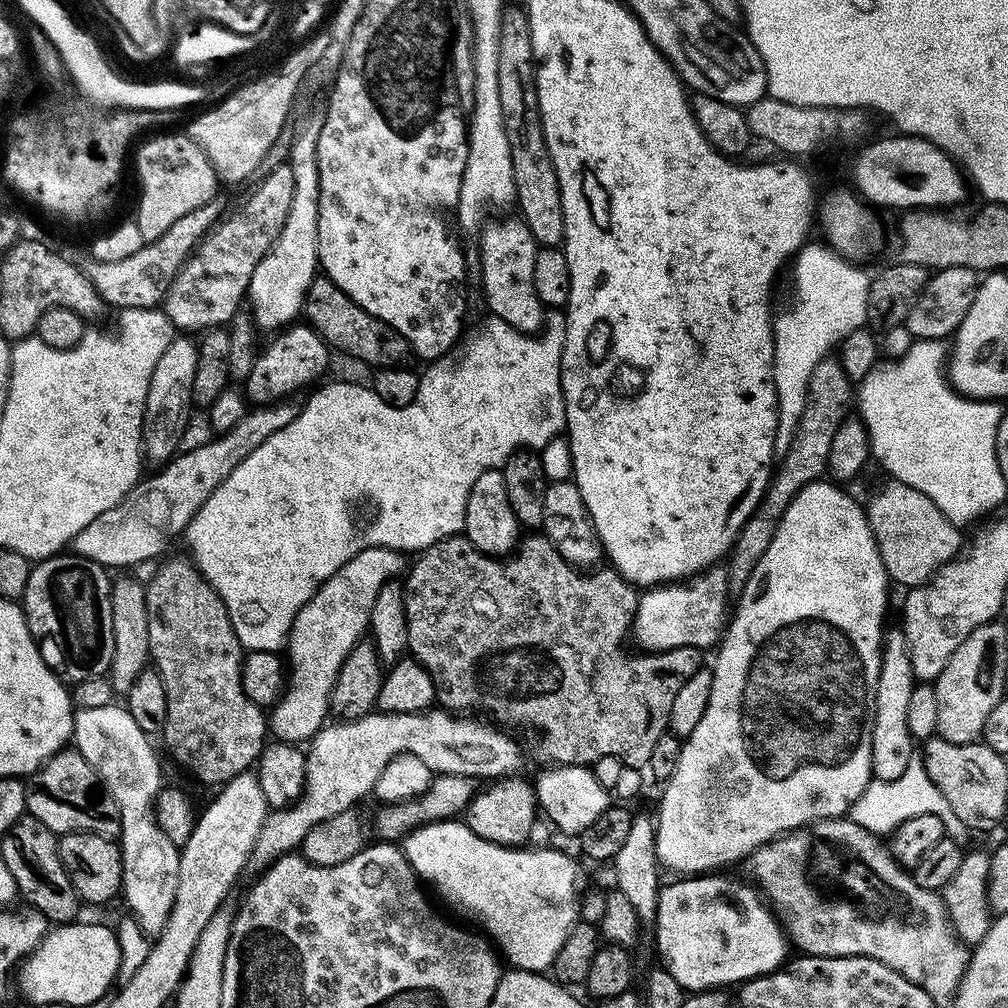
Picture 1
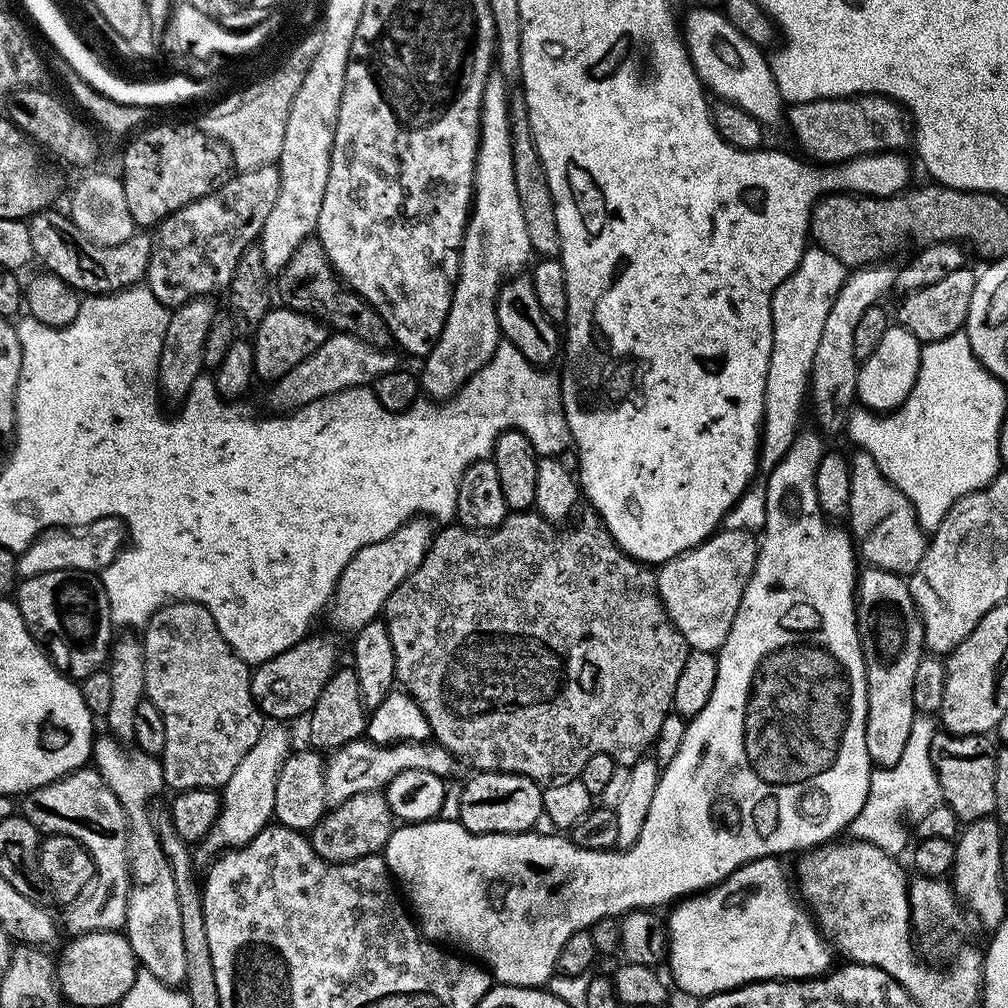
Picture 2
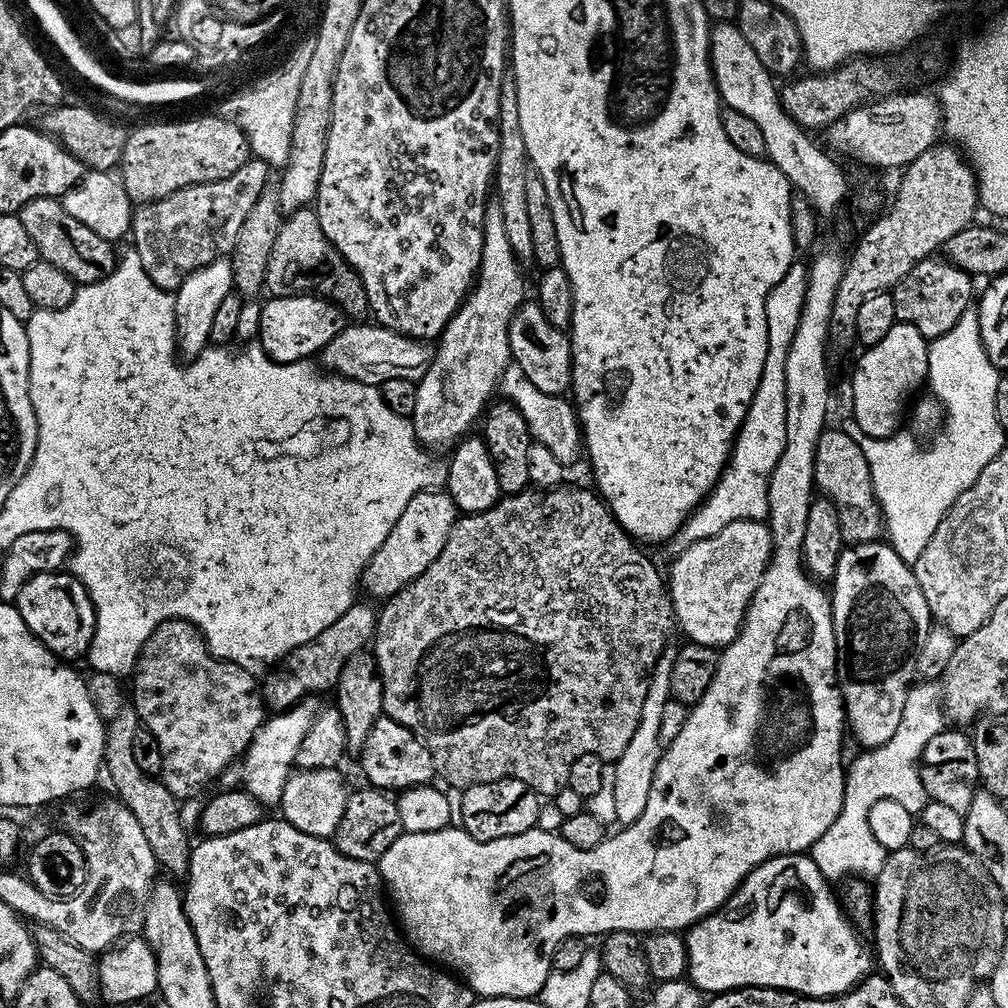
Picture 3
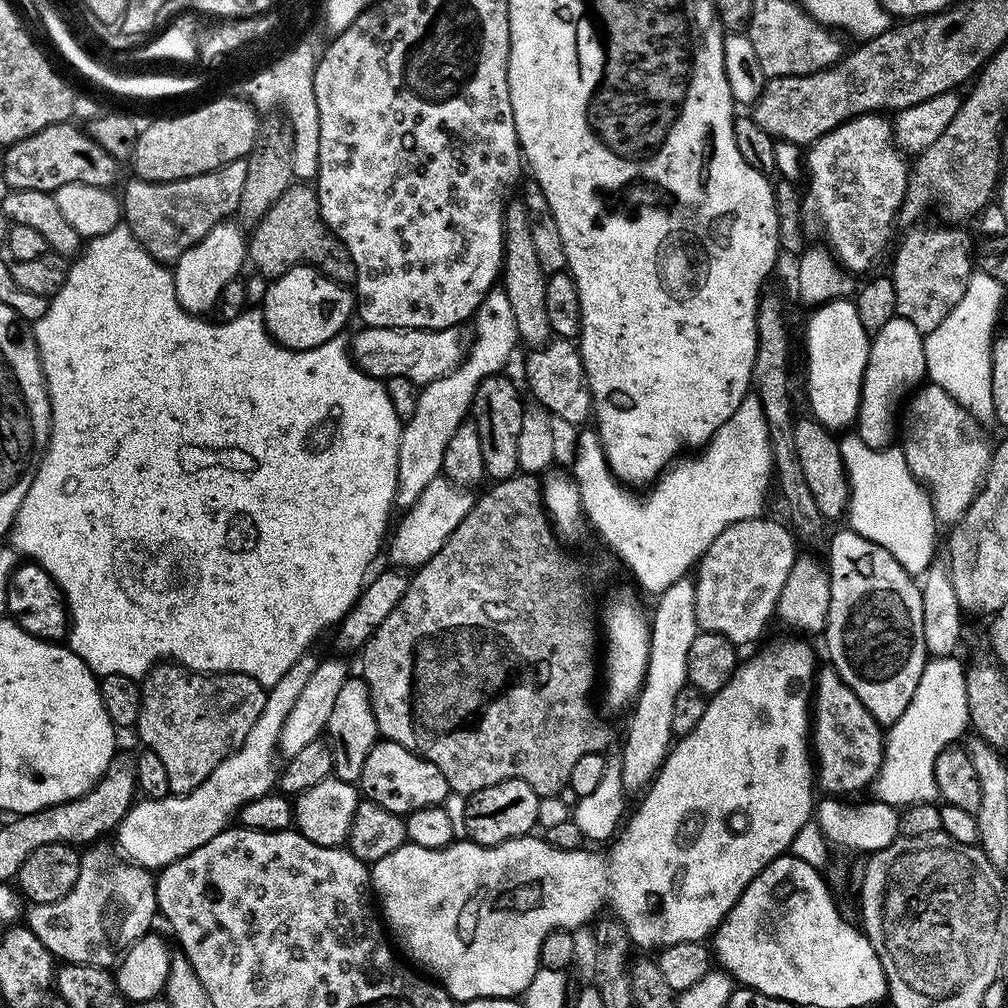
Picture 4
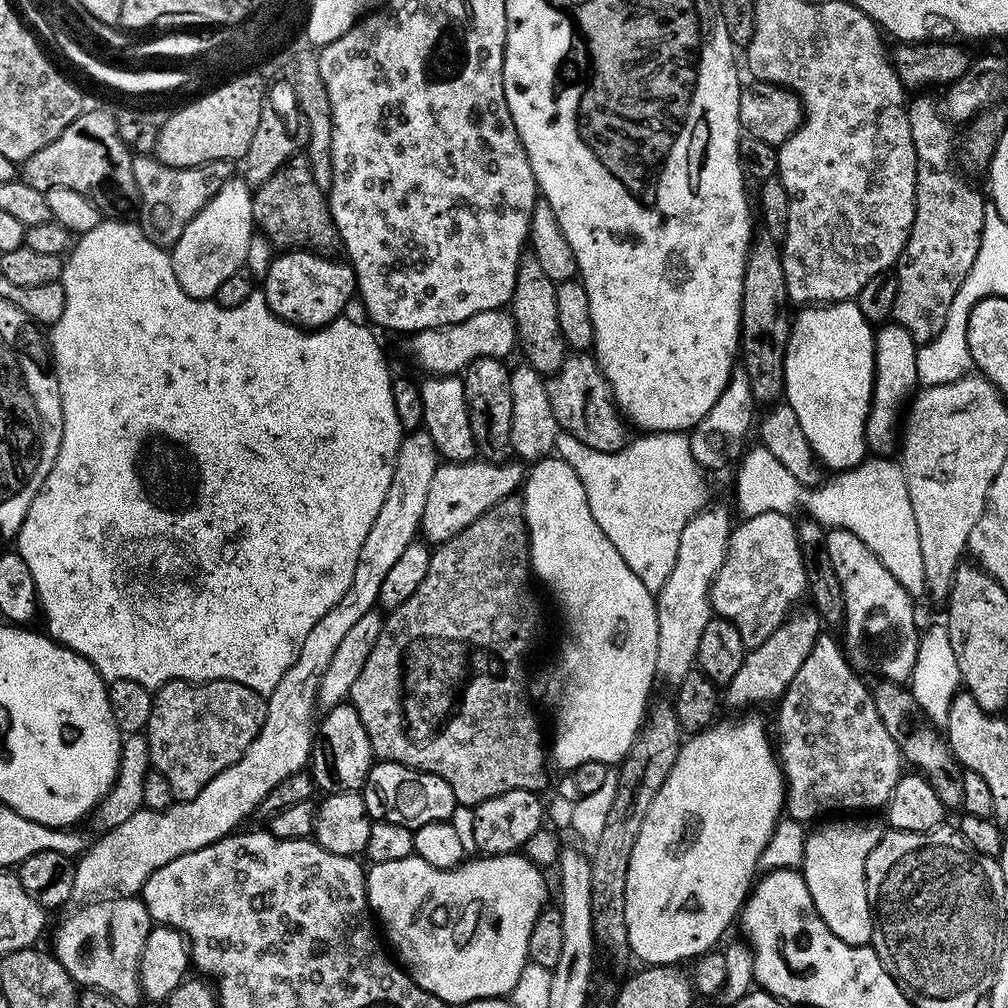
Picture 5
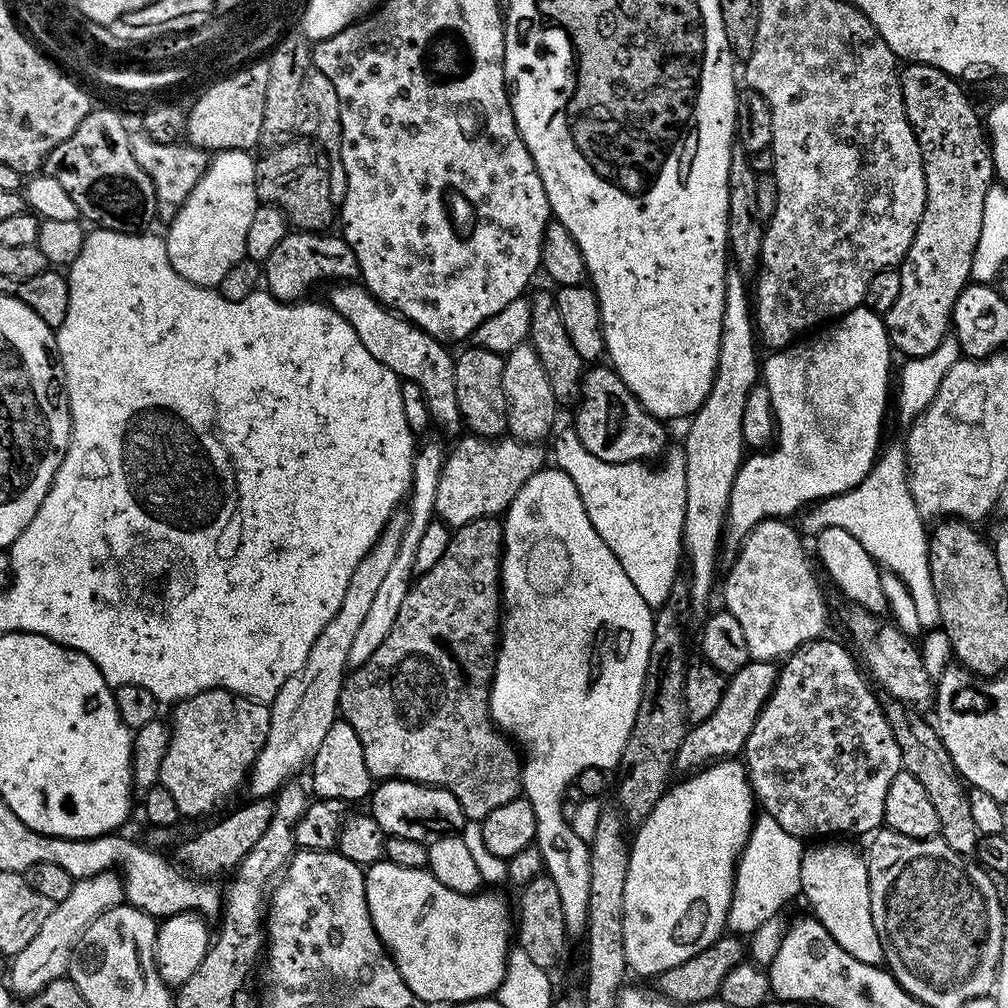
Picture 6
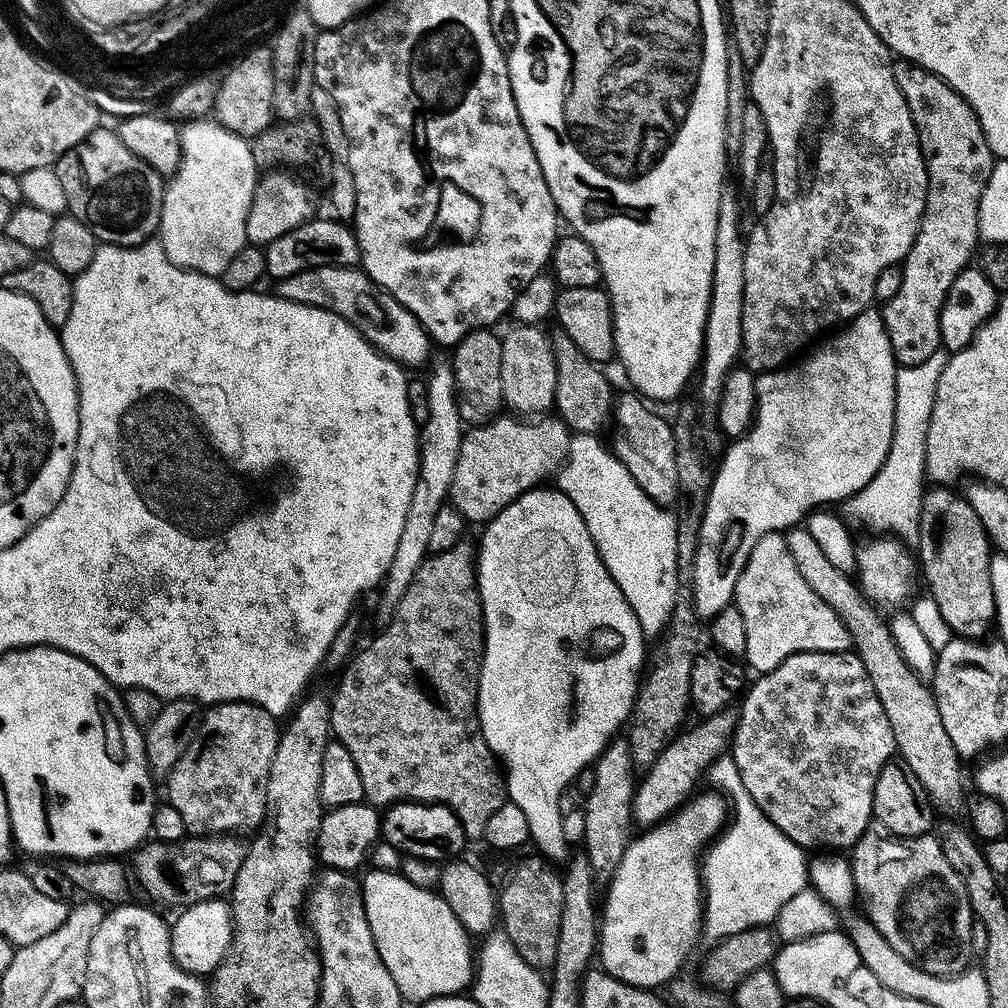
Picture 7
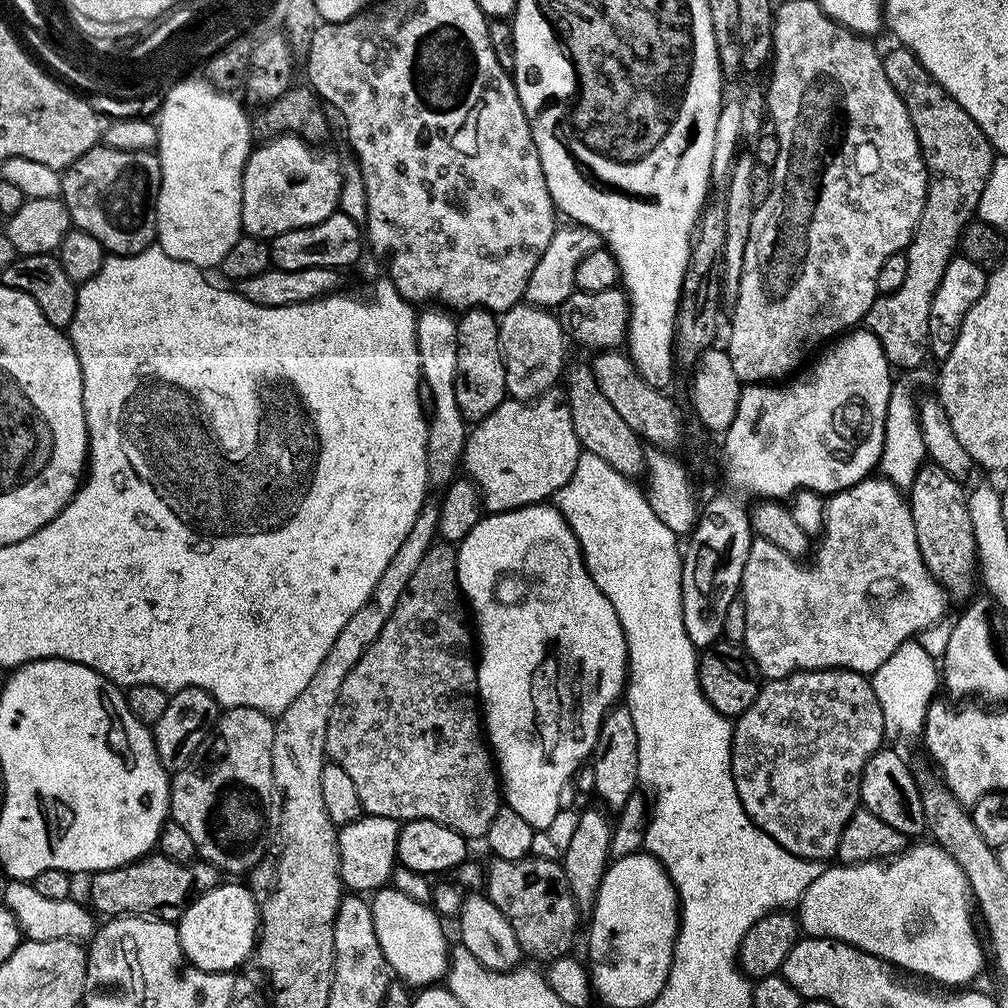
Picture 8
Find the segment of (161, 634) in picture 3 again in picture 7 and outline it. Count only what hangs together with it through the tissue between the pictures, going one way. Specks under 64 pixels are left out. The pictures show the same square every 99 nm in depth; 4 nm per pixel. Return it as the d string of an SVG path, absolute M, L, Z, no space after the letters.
M223 700L201 715L200 728L186 754L166 777L167 803L182 814L191 835L252 834L259 829L266 814L270 762L280 734L277 717L245 700Z

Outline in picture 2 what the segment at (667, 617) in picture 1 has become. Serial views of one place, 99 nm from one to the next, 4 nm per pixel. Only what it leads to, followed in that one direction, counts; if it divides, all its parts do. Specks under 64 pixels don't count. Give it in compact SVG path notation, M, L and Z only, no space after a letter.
M728 526L709 536L697 548L681 552L659 565L656 590L672 624L686 638L689 649L719 653L726 642L726 634L730 634L734 614L738 614L742 594L756 565L757 551L758 540L753 533Z

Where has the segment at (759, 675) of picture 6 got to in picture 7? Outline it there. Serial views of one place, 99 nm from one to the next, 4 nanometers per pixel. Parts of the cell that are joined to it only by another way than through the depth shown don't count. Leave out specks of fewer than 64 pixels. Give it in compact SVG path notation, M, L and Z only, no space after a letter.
M733 709L709 716L699 721L700 724L689 733L689 730L679 733L660 752L655 763L645 771L636 785L636 793L632 799L632 818L637 829L647 830L663 823L687 803L693 795L692 790L698 778L701 779L708 768L725 753L732 733L735 732L736 718L737 713Z

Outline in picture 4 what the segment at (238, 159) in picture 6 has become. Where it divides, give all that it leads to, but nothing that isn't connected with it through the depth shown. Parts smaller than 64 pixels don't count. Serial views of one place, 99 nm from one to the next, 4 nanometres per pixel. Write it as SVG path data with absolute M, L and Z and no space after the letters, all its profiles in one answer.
M236 222L216 224L214 230L206 234L206 238L190 246L190 250L186 250L186 254L175 261L172 281L178 294L178 302L185 312L211 313L222 294L222 286L241 275L240 267L246 264L246 236L243 236L245 233L239 223L232 223Z

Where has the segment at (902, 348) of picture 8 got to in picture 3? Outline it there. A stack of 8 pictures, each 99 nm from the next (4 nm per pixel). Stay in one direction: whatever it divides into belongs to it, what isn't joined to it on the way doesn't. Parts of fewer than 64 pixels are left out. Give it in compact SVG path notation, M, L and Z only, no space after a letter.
M929 258L918 262L910 270L910 274L906 274L906 278L902 278L895 288L891 289L896 319L914 326L915 330L929 341L936 340L954 327L963 312L970 308L974 300L972 284L973 277L958 270L958 266L946 259Z

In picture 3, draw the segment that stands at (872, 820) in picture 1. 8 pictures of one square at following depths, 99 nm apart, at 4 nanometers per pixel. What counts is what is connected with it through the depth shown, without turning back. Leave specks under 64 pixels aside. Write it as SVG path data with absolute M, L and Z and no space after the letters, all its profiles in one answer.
M920 682L908 692L906 710L894 738L877 748L861 751L856 761L851 761L847 771L846 795L844 806L838 818L814 842L810 849L812 861L818 866L824 879L829 882L847 881L849 878L875 878L882 870L889 851L882 846L871 832L870 810L880 799L896 799L911 809L920 813L928 803L928 791L920 777L920 766L924 759L926 742L934 738L934 734L945 731L946 707L942 699L942 688L936 682Z

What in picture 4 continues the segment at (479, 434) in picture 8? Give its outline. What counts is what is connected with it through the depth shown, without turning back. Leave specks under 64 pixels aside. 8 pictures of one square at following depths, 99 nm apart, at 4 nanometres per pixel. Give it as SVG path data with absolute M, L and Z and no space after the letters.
M436 476L434 482L430 482L430 486L422 490L422 494L418 494L418 502L414 502L403 513L404 521L397 528L395 525L386 544L386 556L388 552L389 558L393 560L391 563L400 570L415 570L421 564L430 562L430 558L434 558L434 554L442 550L446 538L454 534L454 526L458 526L458 522L462 522L462 518L470 514L473 499L471 491L452 483L447 476Z

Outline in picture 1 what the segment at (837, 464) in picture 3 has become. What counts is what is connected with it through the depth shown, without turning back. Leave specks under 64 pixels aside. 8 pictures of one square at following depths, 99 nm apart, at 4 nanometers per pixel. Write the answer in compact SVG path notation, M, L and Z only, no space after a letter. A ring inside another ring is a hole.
M893 478L885 479L885 484L866 500L868 525L872 537L876 539L876 549L893 583L900 583L904 588L921 586L943 565L955 557L956 549L961 547L964 536L961 529L946 517L938 519L942 527L948 531L948 537L939 540L936 520L936 509L931 499L910 485ZM936 517L936 518L935 518ZM962 534L962 536L961 536ZM926 539L926 542L923 540Z

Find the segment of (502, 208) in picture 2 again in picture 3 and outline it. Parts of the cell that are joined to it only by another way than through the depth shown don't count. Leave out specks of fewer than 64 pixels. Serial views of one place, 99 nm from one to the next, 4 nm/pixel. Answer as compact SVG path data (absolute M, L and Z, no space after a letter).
M489 207L484 214L482 262L476 279L460 309L440 333L426 374L415 381L417 401L410 419L416 439L425 449L455 445L471 429L468 427L481 419L486 405L493 399L492 391L497 391L512 358L510 318L514 318L526 300L520 268L521 261L510 250L506 238L502 210Z

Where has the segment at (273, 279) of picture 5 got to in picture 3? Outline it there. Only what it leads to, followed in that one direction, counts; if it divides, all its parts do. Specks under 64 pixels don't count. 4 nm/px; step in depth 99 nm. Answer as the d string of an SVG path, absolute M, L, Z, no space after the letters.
M301 294L273 296L260 308L260 340L258 347L274 362L298 362L323 353L324 348L344 329L346 317L327 296Z

